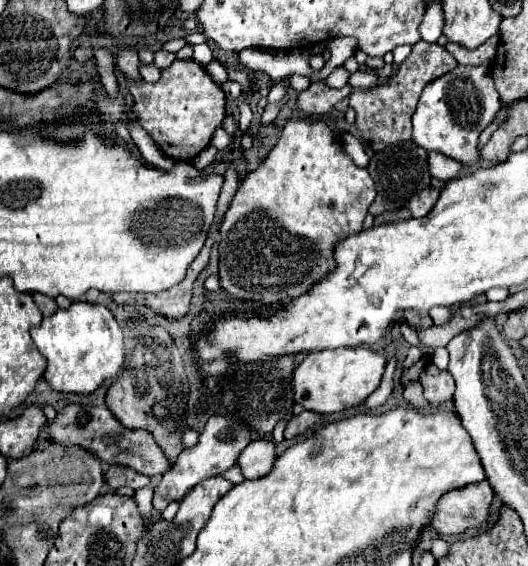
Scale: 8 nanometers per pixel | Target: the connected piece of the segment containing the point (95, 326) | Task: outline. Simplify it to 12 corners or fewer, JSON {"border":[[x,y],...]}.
{"border":[[76,301],[32,329],[58,393],[88,395],[126,359],[104,305]]}

